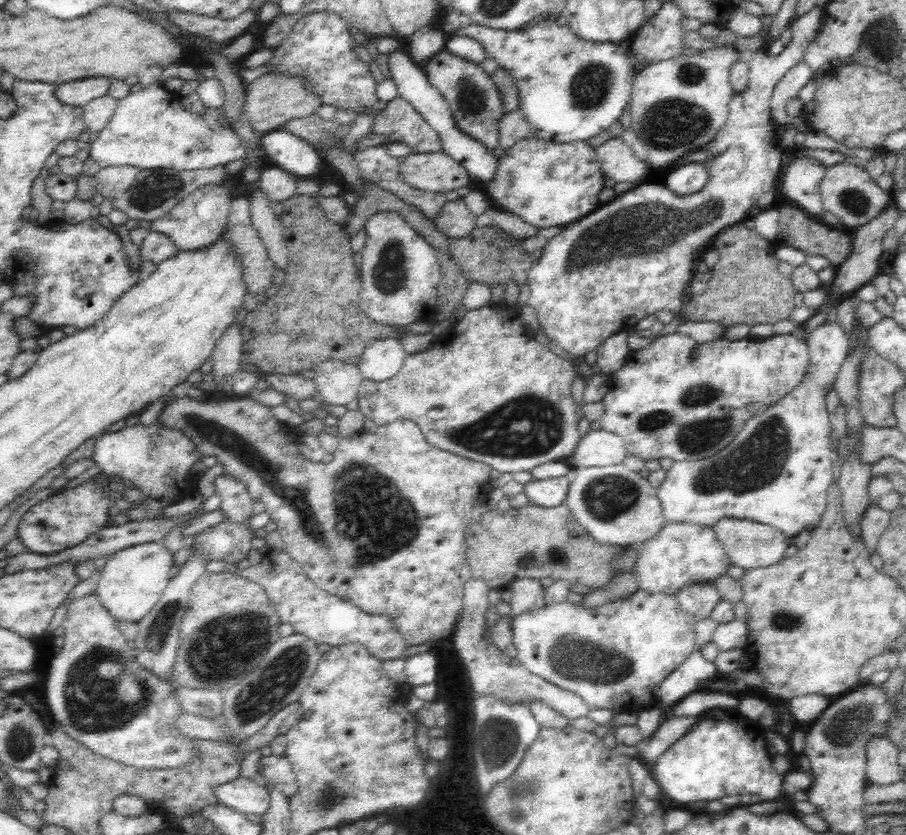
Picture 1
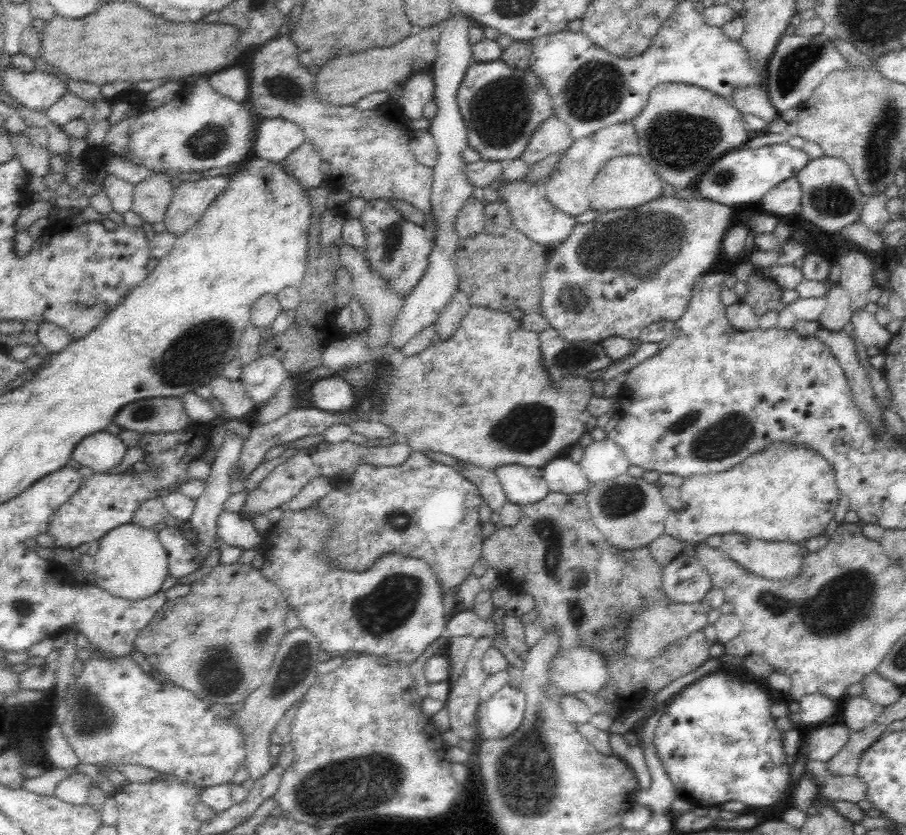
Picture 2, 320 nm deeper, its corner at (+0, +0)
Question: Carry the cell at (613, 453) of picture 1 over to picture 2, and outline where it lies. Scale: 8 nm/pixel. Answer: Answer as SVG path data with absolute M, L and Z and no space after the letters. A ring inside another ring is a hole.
M613 440L593 441L583 448L579 462L588 484L600 484L602 481L614 480L626 473L630 461L624 451Z

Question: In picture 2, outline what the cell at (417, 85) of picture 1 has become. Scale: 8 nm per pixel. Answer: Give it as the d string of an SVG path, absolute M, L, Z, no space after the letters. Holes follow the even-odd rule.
M509 181L499 190L499 198L503 198L507 204L510 216L518 231L523 232L530 240L541 244L546 250L559 247L564 240L570 236L572 229L577 225L575 216L568 216L566 213L559 211L554 207L542 193L539 185L530 185L526 181Z

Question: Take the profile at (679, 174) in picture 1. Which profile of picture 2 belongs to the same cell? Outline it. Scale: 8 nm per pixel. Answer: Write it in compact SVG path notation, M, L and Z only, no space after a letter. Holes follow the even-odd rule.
M787 143L728 151L708 167L695 189L704 198L733 208L756 204L771 188L795 176L809 160L806 152L792 148Z

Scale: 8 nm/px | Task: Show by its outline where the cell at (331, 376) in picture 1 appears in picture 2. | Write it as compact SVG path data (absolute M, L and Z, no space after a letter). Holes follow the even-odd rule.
M326 377L313 381L308 392L310 406L323 411L346 412L356 403L352 387L340 377Z

